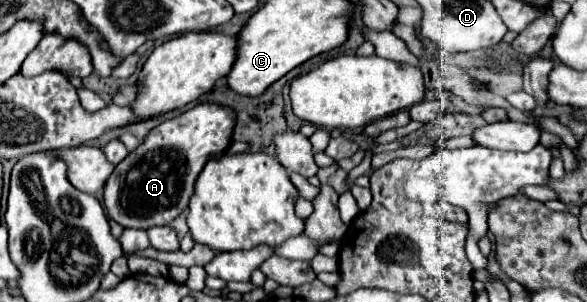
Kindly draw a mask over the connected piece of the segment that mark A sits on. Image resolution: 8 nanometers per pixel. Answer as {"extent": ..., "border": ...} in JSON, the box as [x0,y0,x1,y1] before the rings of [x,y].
{"extent":[104,104,236,228],"border":[[[198,104],[192,110],[152,128],[142,144],[130,152],[104,184],[108,216],[122,228],[166,226],[178,218],[194,192],[194,182],[208,160],[224,154],[232,142],[236,116],[222,104]]]}

